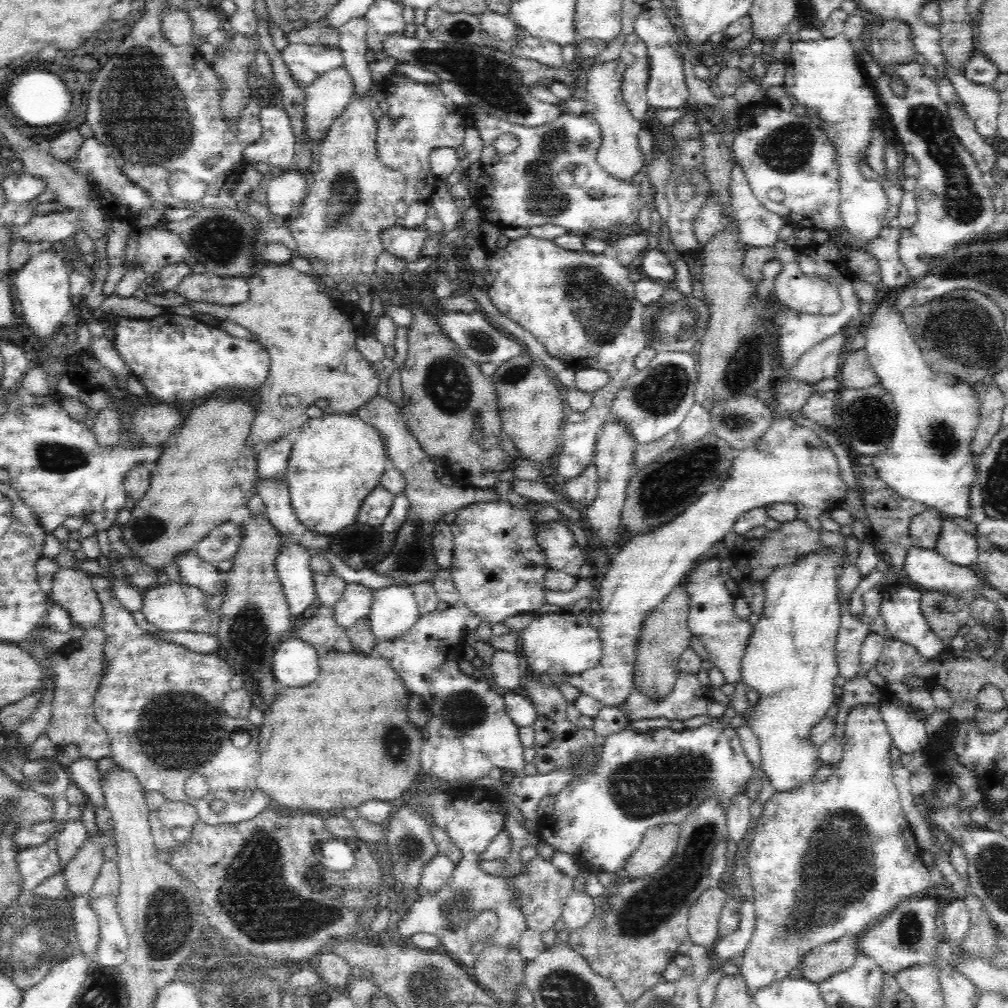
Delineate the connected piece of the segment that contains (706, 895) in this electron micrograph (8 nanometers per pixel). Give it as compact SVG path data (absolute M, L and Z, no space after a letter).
M719 884L707 888L691 906L688 928L689 940L706 948L711 948L720 937L718 934L719 916L728 891Z

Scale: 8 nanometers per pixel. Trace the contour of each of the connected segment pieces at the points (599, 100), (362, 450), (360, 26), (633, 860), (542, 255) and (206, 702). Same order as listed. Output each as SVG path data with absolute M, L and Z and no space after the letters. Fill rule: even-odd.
M590 62L587 75L585 100L585 114L592 116L601 130L602 144L597 152L598 164L614 178L621 182L628 182L636 172L644 171L644 157L638 145L638 131L642 124L636 120L624 102L621 93L621 81L616 76L614 62Z
M326 411L320 418L309 418L292 443L287 489L301 524L328 536L356 523L362 501L379 486L390 461L380 432L357 414Z
M365 17L355 18L346 22L341 27L339 47L343 50L343 67L352 75L354 95L366 99L373 91L369 63L366 61L367 24Z
M676 823L650 828L641 838L636 852L628 857L622 879L638 879L654 875L667 865L676 852L680 832L680 825Z
M528 235L511 242L505 248L498 249L489 256L489 274L494 282L487 290L492 304L510 320L522 328L540 343L549 356L566 363L570 370L596 369L608 372L610 382L607 389L591 395L591 406L577 416L567 414L563 422L560 446L558 450L558 472L566 480L575 478L595 457L596 437L602 425L611 416L613 400L625 387L627 380L637 372L635 358L648 347L648 339L643 327L643 308L634 295L635 284L630 282L628 270L620 264L613 254L588 254L587 251L568 251L560 248L552 240L541 240Z
M90 573L90 580L92 581L92 587L96 591L98 595L98 600L102 605L102 621L101 627L107 636L107 646L105 648L105 670L106 674L104 674L104 682L100 684L100 690L98 690L98 694L96 694L96 700L94 700L93 710L94 717L99 725L100 729L105 732L107 738L110 740L111 750L109 753L109 757L118 764L118 766L122 767L122 769L132 773L136 779L138 779L138 783L140 783L140 787L144 791L150 792L158 792L160 793L166 801L184 801L191 802L198 809L198 815L200 815L200 819L202 822L206 824L239 824L244 820L251 820L256 816L260 815L260 812L263 812L268 806L272 804L271 796L264 792L259 792L258 779L259 779L259 770L261 767L260 760L262 760L262 751L258 748L258 742L260 742L260 732L258 729L251 724L249 720L242 720L240 718L233 718L226 714L223 708L223 701L228 692L231 692L230 682L231 678L236 674L233 668L222 658L221 654L200 654L197 652L192 652L188 650L188 648L184 648L179 644L174 643L160 643L158 639L154 639L152 635L148 635L146 631L136 625L136 621L132 617L132 613L123 607L123 604L120 604L116 600L116 595L114 595L114 591L112 588L112 584L110 581L106 579L106 577L100 573ZM238 728L242 730L246 730L248 734L252 737L252 742L246 746L246 748L236 748L234 744L232 744L232 740L230 740L230 735L234 730L238 730ZM192 774L202 774L206 779L206 794L202 796L202 798L188 798L186 796L185 784L186 781L192 776ZM250 789L254 790L254 794L252 798L250 798L250 802L245 806L241 806L236 803L234 799L234 792L236 790ZM216 799L220 799L224 801L224 810L222 812L214 812L212 808L210 808L210 804L212 801Z

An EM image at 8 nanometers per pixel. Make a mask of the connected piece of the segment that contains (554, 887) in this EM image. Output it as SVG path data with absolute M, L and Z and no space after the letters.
M540 855L524 864L523 870L514 876L499 877L508 885L508 891L516 907L522 911L526 919L526 928L538 933L546 932L550 928L557 928L561 921L564 905L573 891L573 880L564 875L556 865Z

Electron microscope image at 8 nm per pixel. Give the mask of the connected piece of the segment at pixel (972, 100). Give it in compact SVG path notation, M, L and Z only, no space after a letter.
M946 62L947 77L953 84L969 117L975 122L976 130L985 139L996 133L997 118L1000 110L1001 96L998 89L990 84L981 84L958 74Z

